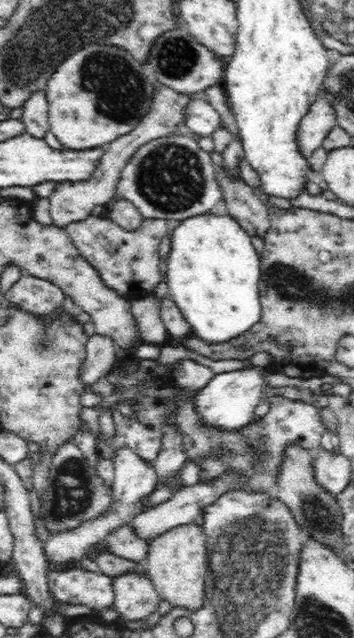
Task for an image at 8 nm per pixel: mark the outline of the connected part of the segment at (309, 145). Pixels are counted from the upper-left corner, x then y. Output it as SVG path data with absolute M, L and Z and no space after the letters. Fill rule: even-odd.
M321 93L311 105L306 116L300 120L298 127L299 149L304 155L311 157L312 153L322 146L327 133L336 126L336 114L330 101L332 94Z

